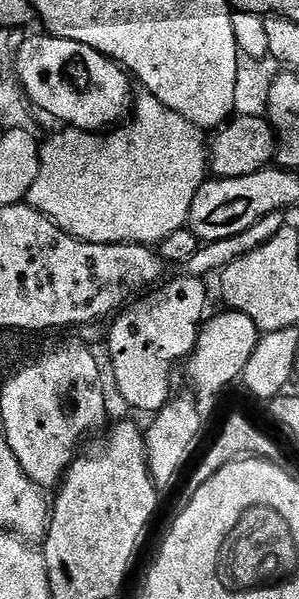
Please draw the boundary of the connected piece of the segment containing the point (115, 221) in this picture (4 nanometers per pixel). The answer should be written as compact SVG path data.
M145 92L139 95L132 102L134 122L127 121L109 132L66 128L63 134L54 134L41 143L39 175L31 186L29 205L74 238L85 242L133 242L154 248L189 223L192 200L196 200L196 192L208 178L207 135L184 120L180 112L160 104L156 96Z

